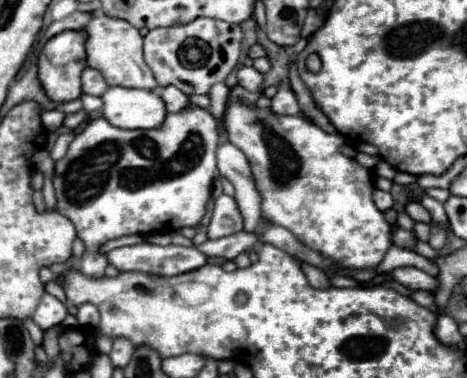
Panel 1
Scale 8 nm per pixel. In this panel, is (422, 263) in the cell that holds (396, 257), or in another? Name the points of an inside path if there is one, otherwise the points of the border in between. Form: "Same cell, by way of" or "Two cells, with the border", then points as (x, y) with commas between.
Same cell, by way of (409, 257)

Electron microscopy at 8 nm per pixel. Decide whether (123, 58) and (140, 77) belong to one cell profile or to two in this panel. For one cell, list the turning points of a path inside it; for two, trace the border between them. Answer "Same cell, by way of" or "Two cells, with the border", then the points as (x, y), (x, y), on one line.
Same cell, by way of (133, 68)

